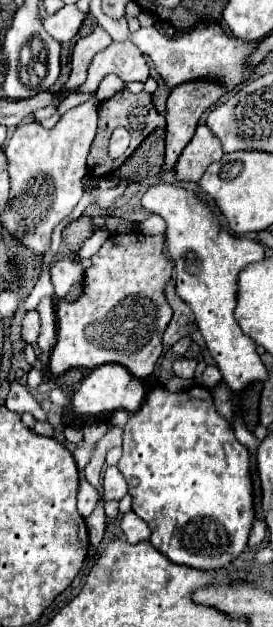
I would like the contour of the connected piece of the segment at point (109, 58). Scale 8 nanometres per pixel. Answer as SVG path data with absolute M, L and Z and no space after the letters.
M125 40L121 44L113 42L103 52L95 54L95 58L91 60L87 70L87 82L75 92L59 94L59 97L63 100L71 94L95 92L95 88L107 74L117 74L125 80L145 82L150 77L150 69L146 56L131 44L131 40Z

